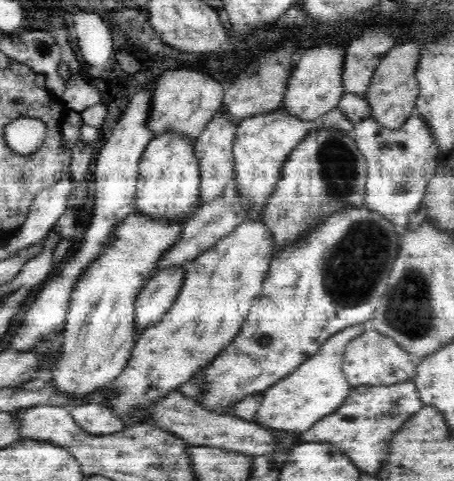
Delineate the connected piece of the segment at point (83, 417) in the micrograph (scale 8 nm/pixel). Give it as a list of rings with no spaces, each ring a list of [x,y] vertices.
[[[82,402],[80,405],[68,405],[66,410],[70,411],[74,421],[90,434],[114,433],[121,431],[125,423],[114,410],[102,403]]]

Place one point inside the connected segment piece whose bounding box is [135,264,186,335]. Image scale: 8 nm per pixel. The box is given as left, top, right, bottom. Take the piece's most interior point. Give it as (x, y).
(158, 296)

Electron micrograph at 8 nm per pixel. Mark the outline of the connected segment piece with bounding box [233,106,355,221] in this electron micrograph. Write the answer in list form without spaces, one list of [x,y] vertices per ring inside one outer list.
[[[282,106],[268,114],[257,114],[242,119],[237,124],[237,135],[233,144],[234,181],[238,182],[238,191],[249,202],[250,211],[246,221],[263,219],[263,206],[279,181],[283,164],[287,156],[311,131],[330,128],[352,133],[354,123],[350,122],[339,107],[331,109],[316,120],[306,120],[287,114]]]

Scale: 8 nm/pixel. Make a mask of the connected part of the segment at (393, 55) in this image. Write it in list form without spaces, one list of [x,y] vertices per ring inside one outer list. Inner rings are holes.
[[[418,42],[393,45],[388,54],[382,57],[374,71],[370,86],[364,94],[364,99],[370,103],[370,117],[374,117],[374,120],[378,121],[382,127],[400,128],[401,124],[414,114],[416,100],[420,94],[419,84],[415,76],[420,58],[421,45]]]

